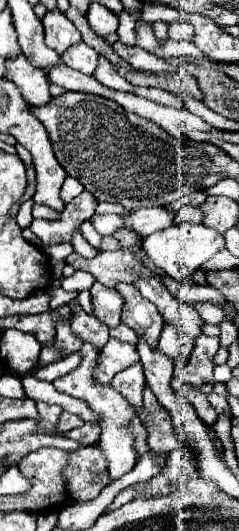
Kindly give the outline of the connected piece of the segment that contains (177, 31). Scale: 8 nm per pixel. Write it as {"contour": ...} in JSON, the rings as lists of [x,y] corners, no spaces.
{"contour":[[[179,19],[177,23],[169,23],[169,37],[173,41],[189,41],[193,37],[191,25],[185,19]]]}

